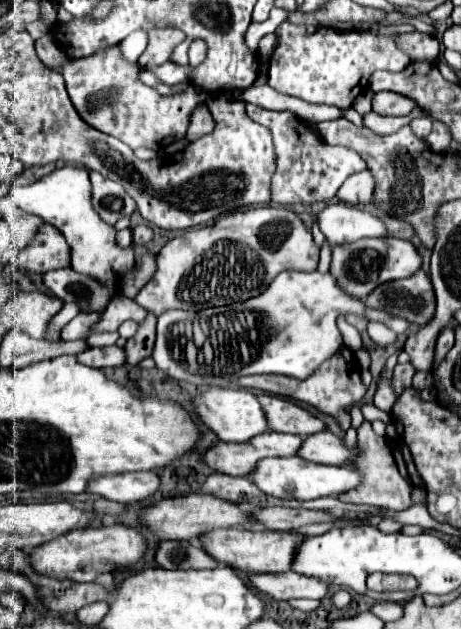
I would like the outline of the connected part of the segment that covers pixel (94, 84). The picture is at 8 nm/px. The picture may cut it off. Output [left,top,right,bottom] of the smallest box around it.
[35,35,207,151]

